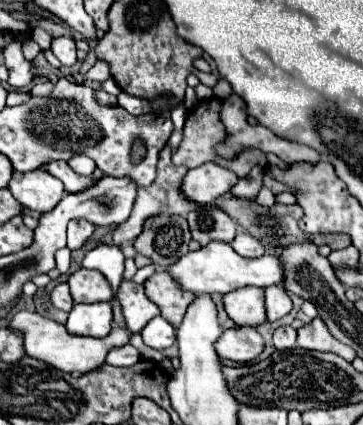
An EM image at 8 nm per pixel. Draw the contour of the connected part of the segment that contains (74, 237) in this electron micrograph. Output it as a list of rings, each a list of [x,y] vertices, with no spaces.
[[[73,220],[69,222],[69,228],[67,228],[67,248],[71,250],[77,250],[85,244],[85,240],[93,234],[95,226],[87,220]]]

